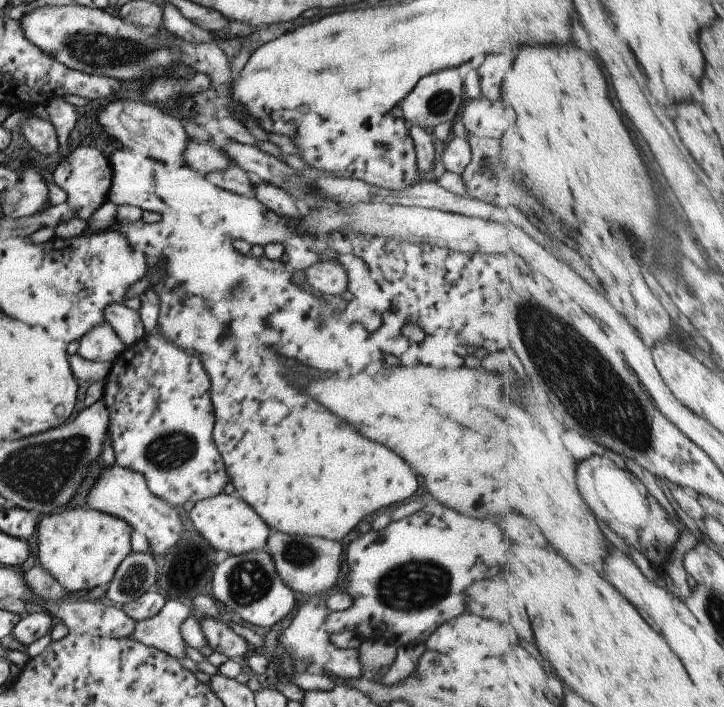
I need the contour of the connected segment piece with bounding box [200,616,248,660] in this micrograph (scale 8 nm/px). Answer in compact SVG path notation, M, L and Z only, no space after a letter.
M212 617L200 618L204 638L213 651L225 654L228 658L243 658L248 654L246 639L236 634L230 626Z

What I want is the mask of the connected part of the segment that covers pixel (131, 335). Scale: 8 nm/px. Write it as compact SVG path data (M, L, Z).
M123 302L110 304L104 310L104 318L126 347L133 345L146 335L140 313L128 308Z

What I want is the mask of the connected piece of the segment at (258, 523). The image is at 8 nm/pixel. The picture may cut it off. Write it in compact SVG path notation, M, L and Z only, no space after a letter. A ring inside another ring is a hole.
M224 492L196 502L189 512L193 527L208 540L222 556L236 556L262 550L271 534L268 525L244 499Z

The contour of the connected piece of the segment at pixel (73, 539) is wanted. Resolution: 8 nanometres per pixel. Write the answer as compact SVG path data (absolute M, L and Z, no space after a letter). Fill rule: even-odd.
M72 506L47 514L38 525L38 563L69 593L96 588L109 583L122 561L132 553L132 528L124 520L91 508Z

